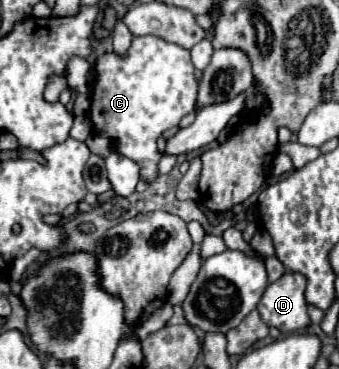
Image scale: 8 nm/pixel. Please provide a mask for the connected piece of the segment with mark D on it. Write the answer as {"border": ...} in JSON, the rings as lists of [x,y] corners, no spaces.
{"border":[[[289,273],[271,283],[257,309],[261,319],[281,333],[293,333],[311,325],[305,301],[305,277],[299,273]]]}

